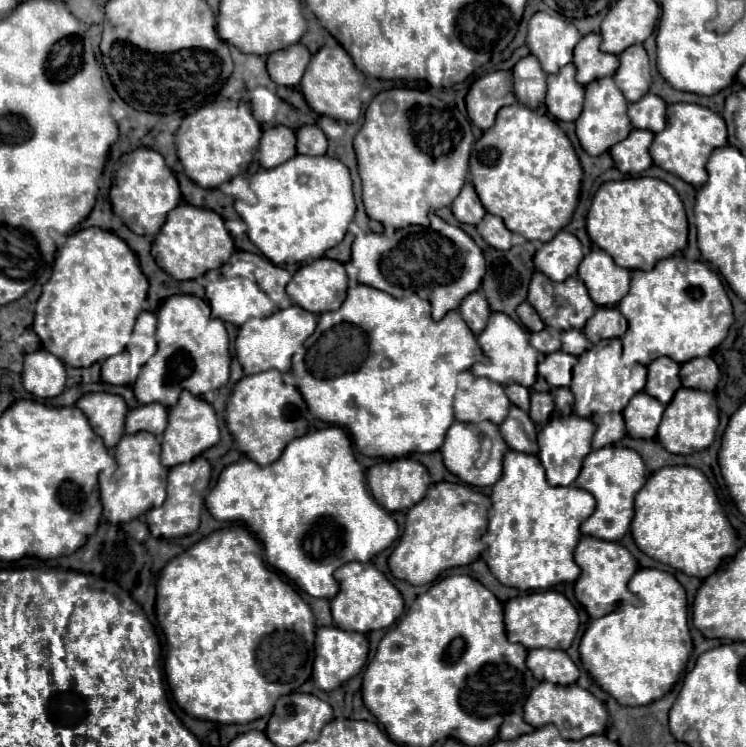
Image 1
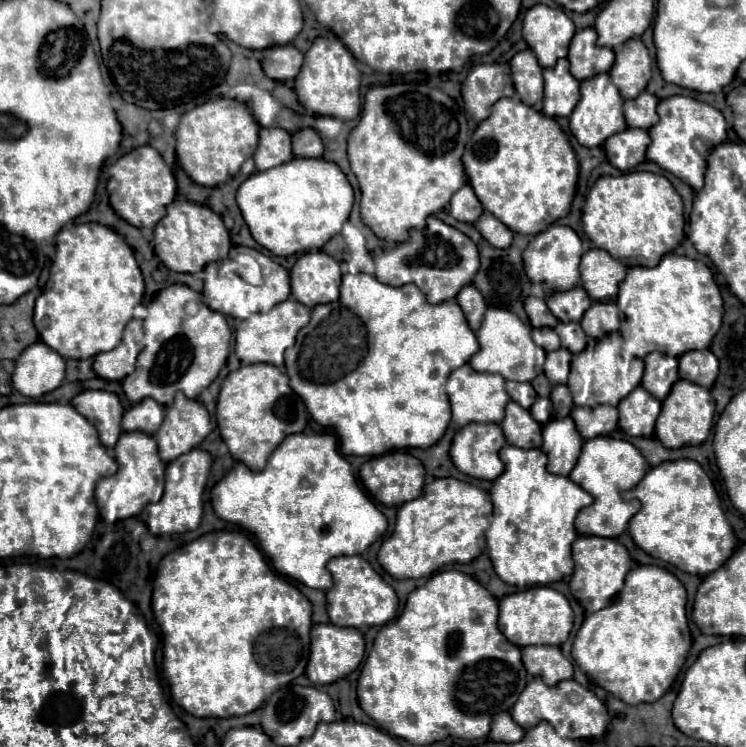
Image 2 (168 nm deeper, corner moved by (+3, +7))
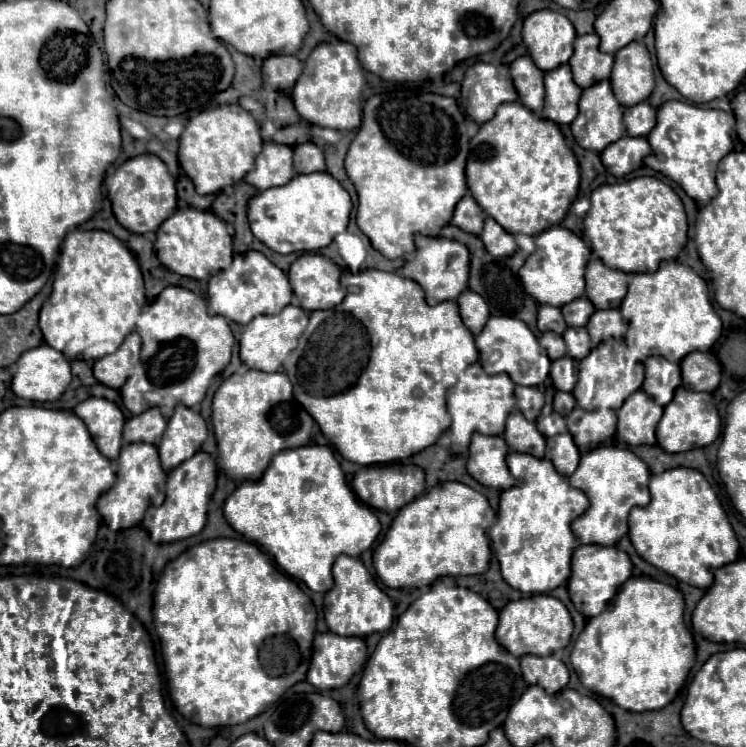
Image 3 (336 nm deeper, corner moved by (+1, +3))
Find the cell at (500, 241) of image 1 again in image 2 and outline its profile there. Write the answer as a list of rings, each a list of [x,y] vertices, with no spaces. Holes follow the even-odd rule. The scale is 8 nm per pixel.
[[[483,211],[483,215],[477,219],[475,227],[479,229],[479,233],[493,245],[499,249],[505,249],[511,245],[513,241],[513,231],[507,229],[495,215],[491,215],[489,211]]]

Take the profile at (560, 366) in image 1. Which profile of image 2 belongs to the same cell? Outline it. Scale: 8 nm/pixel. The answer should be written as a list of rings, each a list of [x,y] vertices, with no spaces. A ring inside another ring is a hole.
[[[557,349],[557,351],[549,351],[545,365],[543,365],[543,373],[547,375],[547,379],[557,385],[557,383],[567,383],[569,377],[569,363],[571,363],[571,351],[565,349]]]

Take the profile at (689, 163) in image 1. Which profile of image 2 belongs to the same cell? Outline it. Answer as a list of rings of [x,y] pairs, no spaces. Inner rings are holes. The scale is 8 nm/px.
[[[683,95],[661,99],[657,113],[659,113],[659,123],[649,129],[651,145],[647,151],[647,159],[663,167],[665,171],[673,173],[675,177],[683,179],[695,191],[699,191],[705,175],[705,157],[695,149],[695,139],[701,139],[707,147],[723,143],[727,139],[727,123],[723,113],[703,101]]]

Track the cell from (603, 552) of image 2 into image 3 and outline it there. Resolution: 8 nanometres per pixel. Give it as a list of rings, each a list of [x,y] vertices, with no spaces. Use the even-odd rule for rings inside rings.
[[[579,545],[571,557],[571,577],[567,583],[569,597],[575,609],[585,617],[595,617],[605,611],[607,603],[617,595],[619,587],[631,577],[631,559],[619,547],[603,545]]]

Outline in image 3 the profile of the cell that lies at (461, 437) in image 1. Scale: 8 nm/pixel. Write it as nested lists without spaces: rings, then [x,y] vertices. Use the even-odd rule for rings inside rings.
[[[473,435],[467,455],[467,471],[481,485],[495,487],[501,491],[513,485],[521,485],[521,479],[515,479],[509,473],[505,457],[507,443],[503,441],[503,437]]]

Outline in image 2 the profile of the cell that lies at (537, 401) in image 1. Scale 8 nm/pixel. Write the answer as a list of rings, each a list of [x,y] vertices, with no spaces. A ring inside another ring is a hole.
[[[537,397],[529,411],[531,411],[533,419],[537,419],[537,423],[543,425],[543,423],[547,423],[551,419],[551,401],[545,399],[545,397]]]

